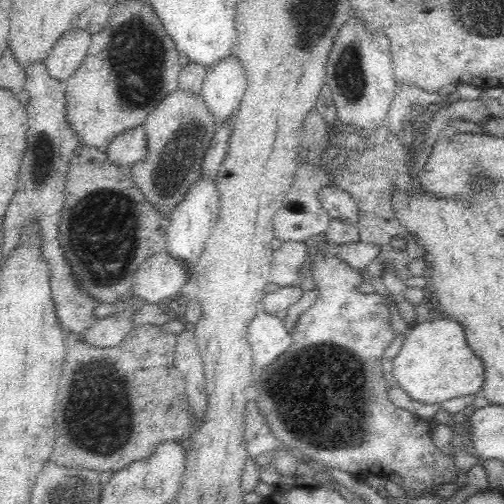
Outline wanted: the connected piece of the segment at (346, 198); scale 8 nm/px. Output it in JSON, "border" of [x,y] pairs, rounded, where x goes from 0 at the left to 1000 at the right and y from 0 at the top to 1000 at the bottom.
{"border":[[[639,369],[631,377],[631,399],[657,435],[675,435],[687,442],[710,438],[710,411],[698,387],[663,369]]]}

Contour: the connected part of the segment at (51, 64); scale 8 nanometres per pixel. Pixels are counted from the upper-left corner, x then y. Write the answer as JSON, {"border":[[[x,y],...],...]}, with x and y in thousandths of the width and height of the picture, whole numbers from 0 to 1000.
{"border":[[[143,58],[125,67],[87,125],[95,149],[109,161],[127,163],[165,127],[181,89],[181,67],[163,58]]]}

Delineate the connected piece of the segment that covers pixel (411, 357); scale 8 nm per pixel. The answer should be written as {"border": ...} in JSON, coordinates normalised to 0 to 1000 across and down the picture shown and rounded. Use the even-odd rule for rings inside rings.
{"border":[[[877,625],[819,645],[792,702],[766,728],[780,742],[776,762],[792,766],[817,794],[837,802],[873,802],[927,782],[952,784],[960,758],[960,724],[929,688],[921,649]]]}

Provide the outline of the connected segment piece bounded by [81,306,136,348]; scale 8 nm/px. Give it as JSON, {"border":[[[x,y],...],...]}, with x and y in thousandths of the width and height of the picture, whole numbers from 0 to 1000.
{"border":[[[270,607],[248,611],[206,633],[192,633],[161,667],[161,679],[185,690],[226,690],[242,683],[242,675],[264,653],[262,627]]]}

